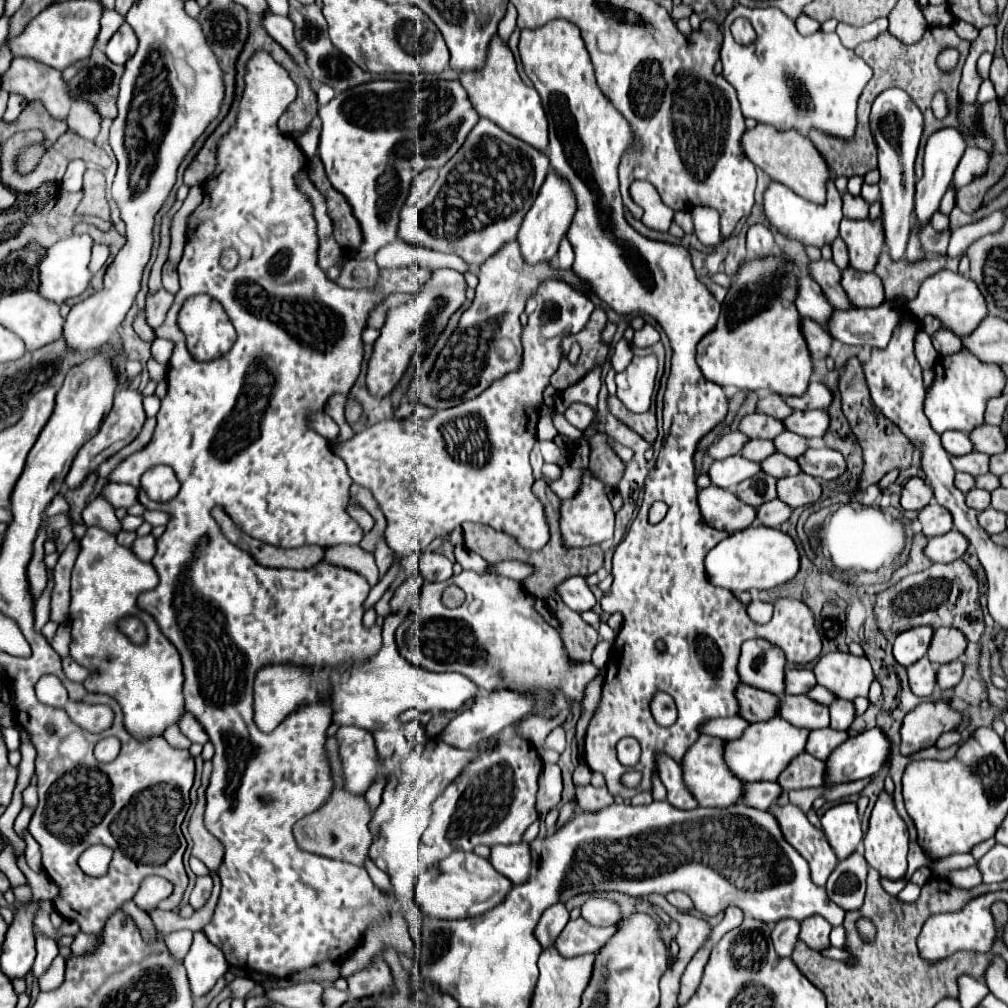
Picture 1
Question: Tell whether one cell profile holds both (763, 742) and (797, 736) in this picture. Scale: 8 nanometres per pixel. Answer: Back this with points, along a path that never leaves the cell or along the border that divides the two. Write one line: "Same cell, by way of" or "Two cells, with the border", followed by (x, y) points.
Same cell, by way of (780, 739)

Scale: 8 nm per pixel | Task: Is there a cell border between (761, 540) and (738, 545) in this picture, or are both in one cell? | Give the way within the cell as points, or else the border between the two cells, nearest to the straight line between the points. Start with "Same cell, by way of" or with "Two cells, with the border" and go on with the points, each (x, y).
Same cell, by way of (750, 546)

